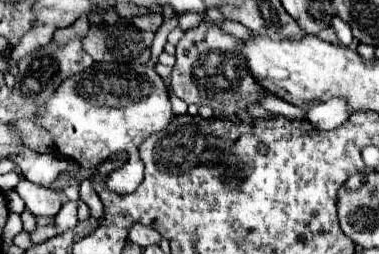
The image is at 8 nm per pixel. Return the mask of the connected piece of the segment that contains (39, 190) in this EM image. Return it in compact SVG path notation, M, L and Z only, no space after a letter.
M22 178L16 186L16 192L20 194L20 198L26 202L26 208L34 214L34 216L56 216L60 210L60 198L54 190L38 186L28 182L26 178Z

